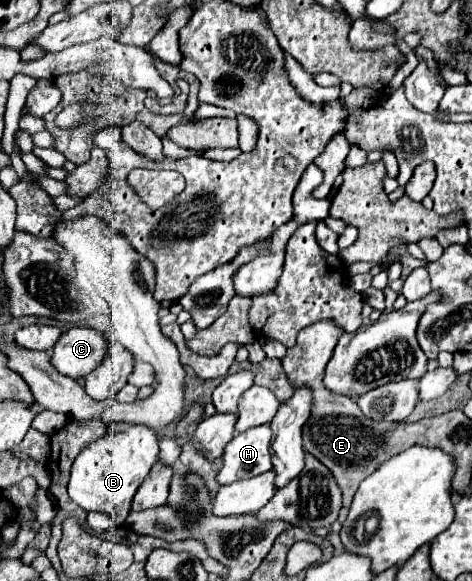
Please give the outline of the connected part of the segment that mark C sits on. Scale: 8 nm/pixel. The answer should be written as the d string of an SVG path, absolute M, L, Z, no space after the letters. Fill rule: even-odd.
M72 327L56 341L50 351L50 363L66 377L86 377L104 359L108 341L100 331L90 327Z

